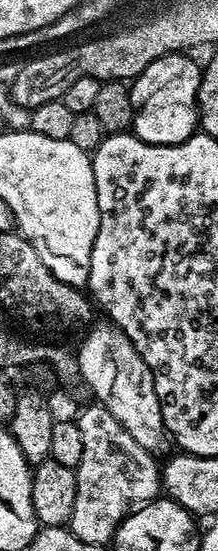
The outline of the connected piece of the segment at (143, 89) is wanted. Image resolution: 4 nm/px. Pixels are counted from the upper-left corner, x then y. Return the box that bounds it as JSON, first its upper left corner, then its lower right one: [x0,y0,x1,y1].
[130,53,202,145]

